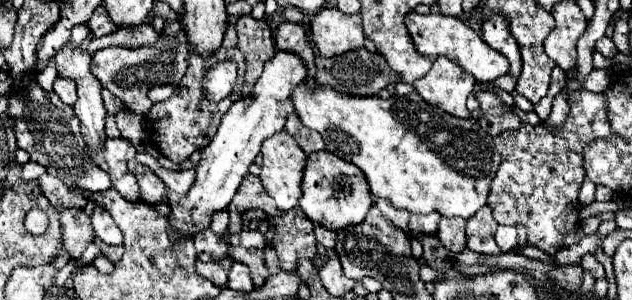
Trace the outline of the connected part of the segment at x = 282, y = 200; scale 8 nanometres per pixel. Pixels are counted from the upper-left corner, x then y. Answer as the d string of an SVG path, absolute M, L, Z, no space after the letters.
M278 132L272 138L266 138L262 142L262 156L264 156L264 164L262 164L262 172L260 172L260 180L264 190L276 200L276 206L280 210L290 210L298 204L298 198L302 196L300 184L302 184L302 176L304 176L304 168L306 168L306 154L300 150L300 146L294 142L292 136L288 136L286 132Z

